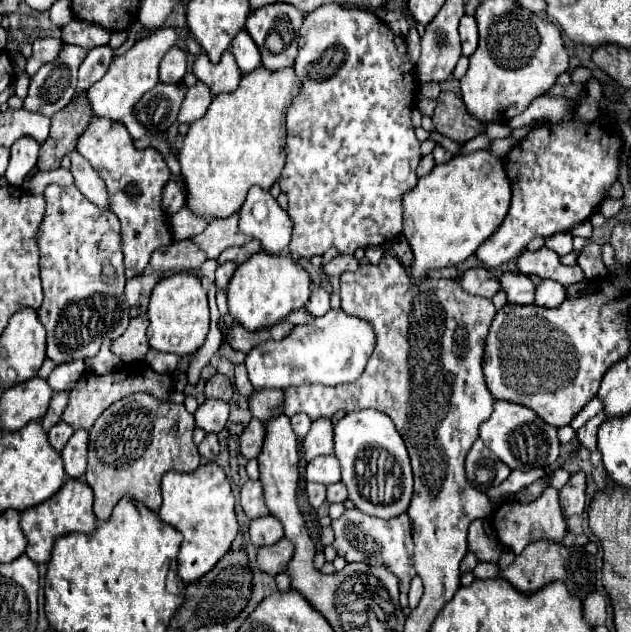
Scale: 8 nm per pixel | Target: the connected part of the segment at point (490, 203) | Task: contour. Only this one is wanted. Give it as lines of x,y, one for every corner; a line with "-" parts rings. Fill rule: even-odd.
485,150
455,156
449,162
435,166
433,172
419,178
413,190
403,194
403,236
413,252
409,274
415,280
421,280
431,270
465,262
501,226
509,202
511,186
503,160
-
485,162
493,164
487,174
481,170

